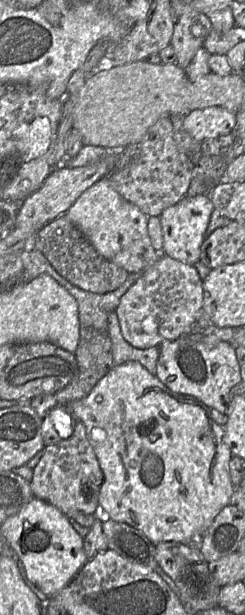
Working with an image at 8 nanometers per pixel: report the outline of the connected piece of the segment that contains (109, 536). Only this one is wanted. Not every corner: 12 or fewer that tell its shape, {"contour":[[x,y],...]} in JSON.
{"contour":[[123,522],[102,523],[108,549],[156,571],[155,544]]}

